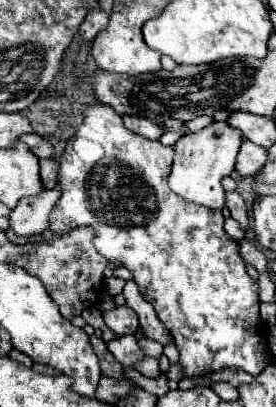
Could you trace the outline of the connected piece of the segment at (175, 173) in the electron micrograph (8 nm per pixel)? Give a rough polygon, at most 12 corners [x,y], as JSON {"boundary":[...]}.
{"boundary":[[227,122],[175,144],[169,188],[223,210],[241,132]]}

